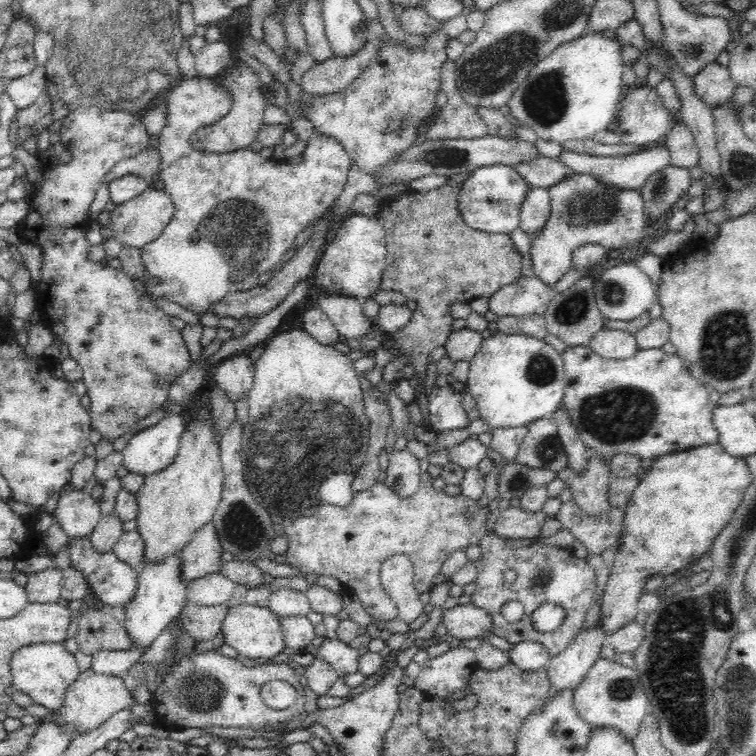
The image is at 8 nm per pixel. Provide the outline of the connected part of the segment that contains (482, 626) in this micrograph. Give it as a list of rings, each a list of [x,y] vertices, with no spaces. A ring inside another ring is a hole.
[[[468,599],[450,609],[443,609],[442,623],[448,634],[459,639],[479,638],[492,635],[490,613],[474,606]]]

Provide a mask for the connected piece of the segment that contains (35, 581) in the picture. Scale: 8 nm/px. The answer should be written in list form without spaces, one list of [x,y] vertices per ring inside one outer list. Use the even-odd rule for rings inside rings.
[[[56,562],[53,566],[44,571],[32,572],[28,574],[28,582],[24,586],[29,602],[38,602],[46,604],[50,602],[59,602],[62,568],[63,563]]]

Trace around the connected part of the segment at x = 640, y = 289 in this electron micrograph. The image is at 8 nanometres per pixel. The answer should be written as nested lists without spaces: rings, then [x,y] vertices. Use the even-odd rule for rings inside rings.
[[[630,262],[618,263],[604,270],[600,279],[594,280],[593,288],[601,314],[610,320],[634,321],[647,312],[656,300],[656,290],[652,281],[638,268],[638,265]]]

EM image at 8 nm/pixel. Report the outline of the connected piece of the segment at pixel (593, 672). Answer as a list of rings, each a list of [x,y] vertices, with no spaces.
[[[597,658],[580,684],[574,688],[574,708],[580,718],[594,728],[610,726],[622,736],[632,740],[650,706],[640,677],[634,667],[626,667],[614,660]]]

